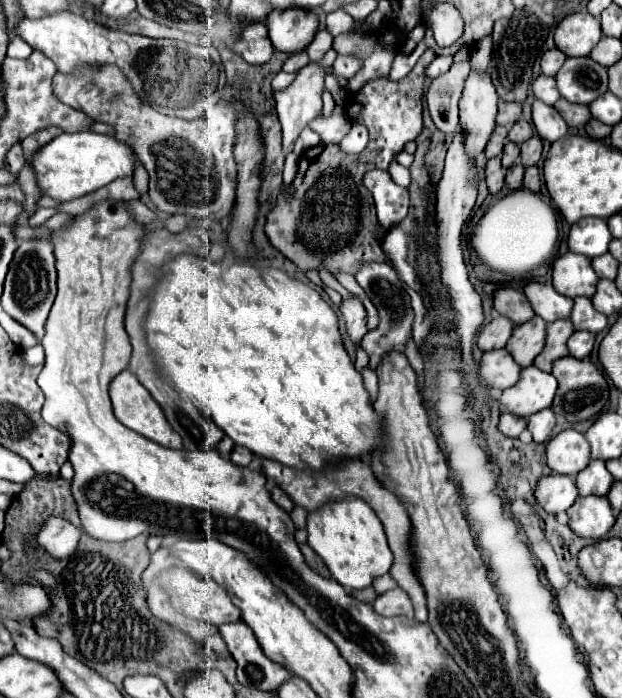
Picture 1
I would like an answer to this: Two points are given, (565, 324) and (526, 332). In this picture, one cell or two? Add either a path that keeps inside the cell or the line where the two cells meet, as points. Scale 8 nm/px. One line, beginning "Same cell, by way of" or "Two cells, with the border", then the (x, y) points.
Two cells, with the border (534, 364), (535, 357), (537, 357), (537, 355), (541, 353), (543, 347), (545, 346), (546, 322)

